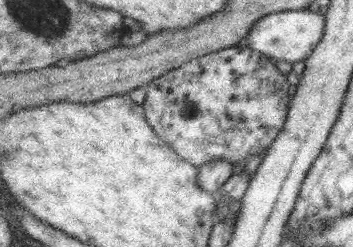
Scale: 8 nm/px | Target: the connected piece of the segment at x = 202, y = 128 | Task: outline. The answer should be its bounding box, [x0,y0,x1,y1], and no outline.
[141,46,288,166]

